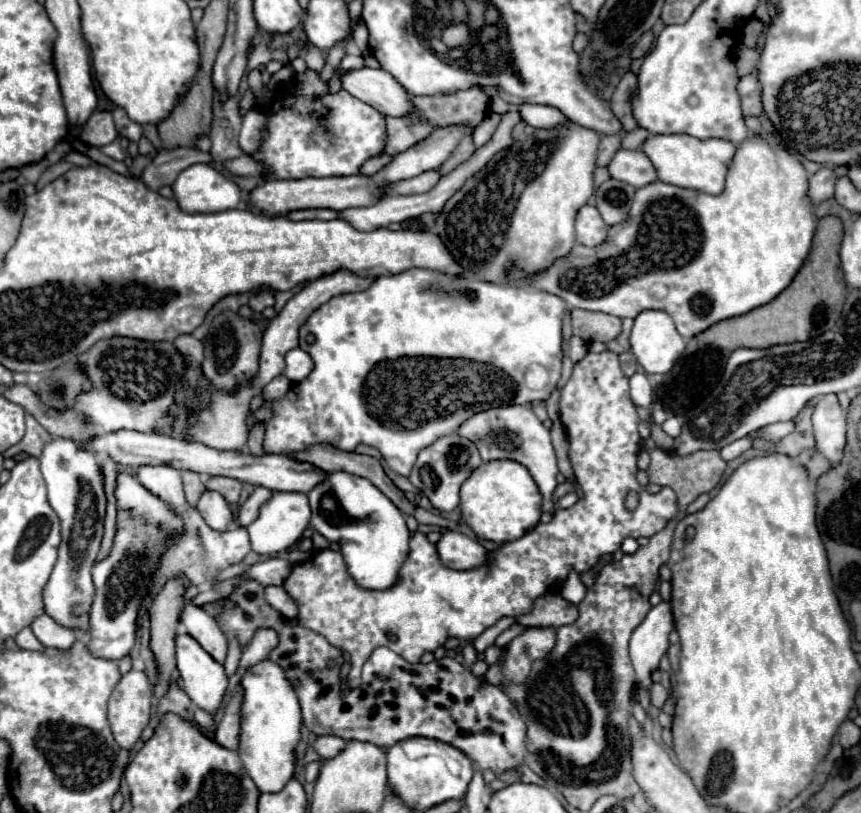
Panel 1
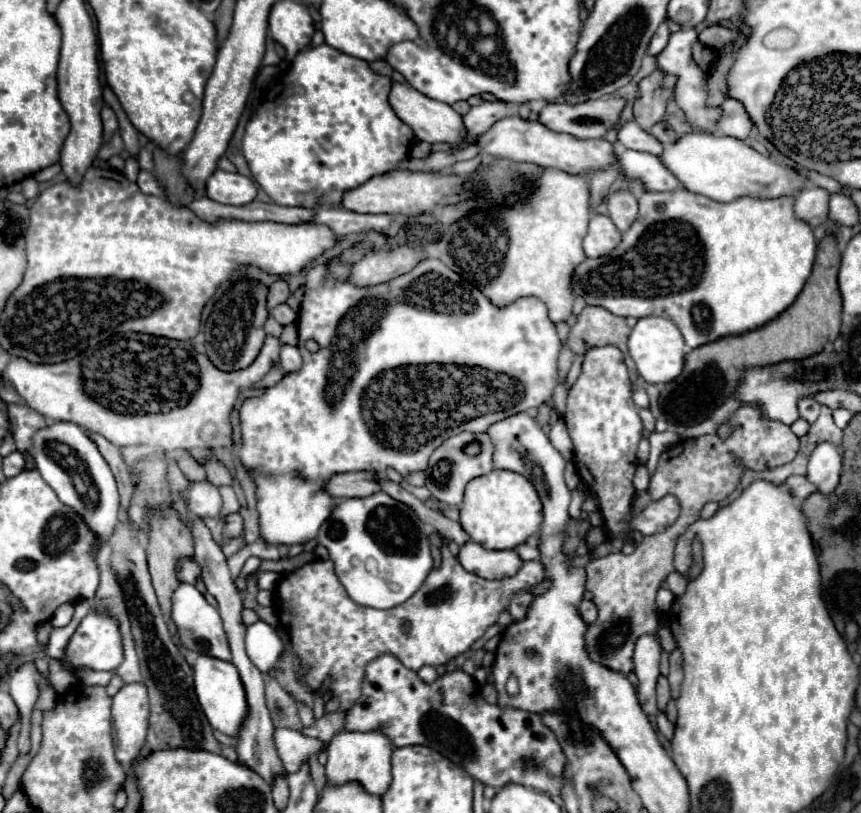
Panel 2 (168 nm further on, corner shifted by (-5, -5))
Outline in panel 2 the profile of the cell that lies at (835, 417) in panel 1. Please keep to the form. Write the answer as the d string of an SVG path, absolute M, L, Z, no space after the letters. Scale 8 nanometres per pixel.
M820 442L808 462L808 478L818 486L818 492L832 492L838 486L842 472L842 454L832 442Z

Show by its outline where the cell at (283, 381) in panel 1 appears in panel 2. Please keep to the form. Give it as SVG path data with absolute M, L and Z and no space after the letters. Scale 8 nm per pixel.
M276 366L276 368L272 368L272 370L264 376L264 380L260 382L260 386L262 386L262 388L272 388L272 386L276 386L284 376L286 376L286 372L284 372L280 366Z

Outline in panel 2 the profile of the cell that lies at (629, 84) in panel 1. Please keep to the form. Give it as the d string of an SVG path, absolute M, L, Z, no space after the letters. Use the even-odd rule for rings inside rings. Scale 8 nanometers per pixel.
M654 70L638 84L638 98L634 102L634 122L642 130L648 130L650 126L662 120L674 80L676 78L664 76L660 70ZM662 82L666 84L666 88L662 88Z

